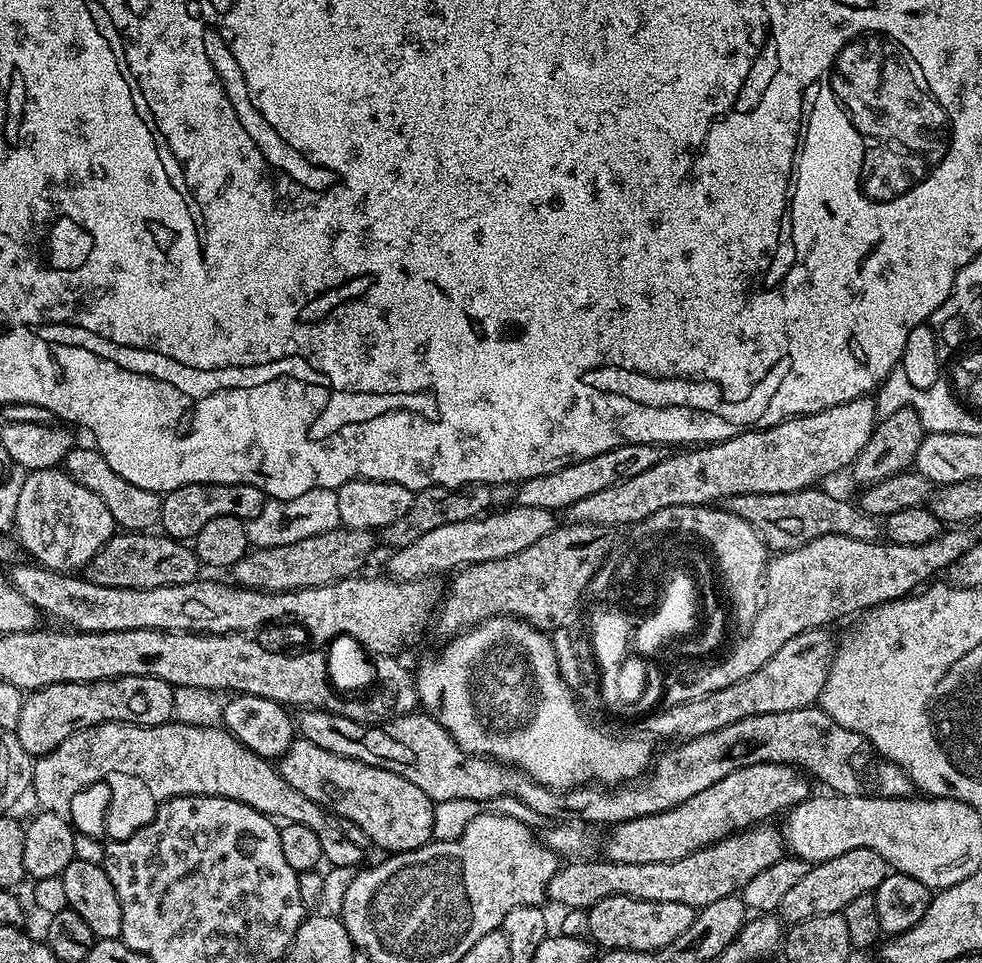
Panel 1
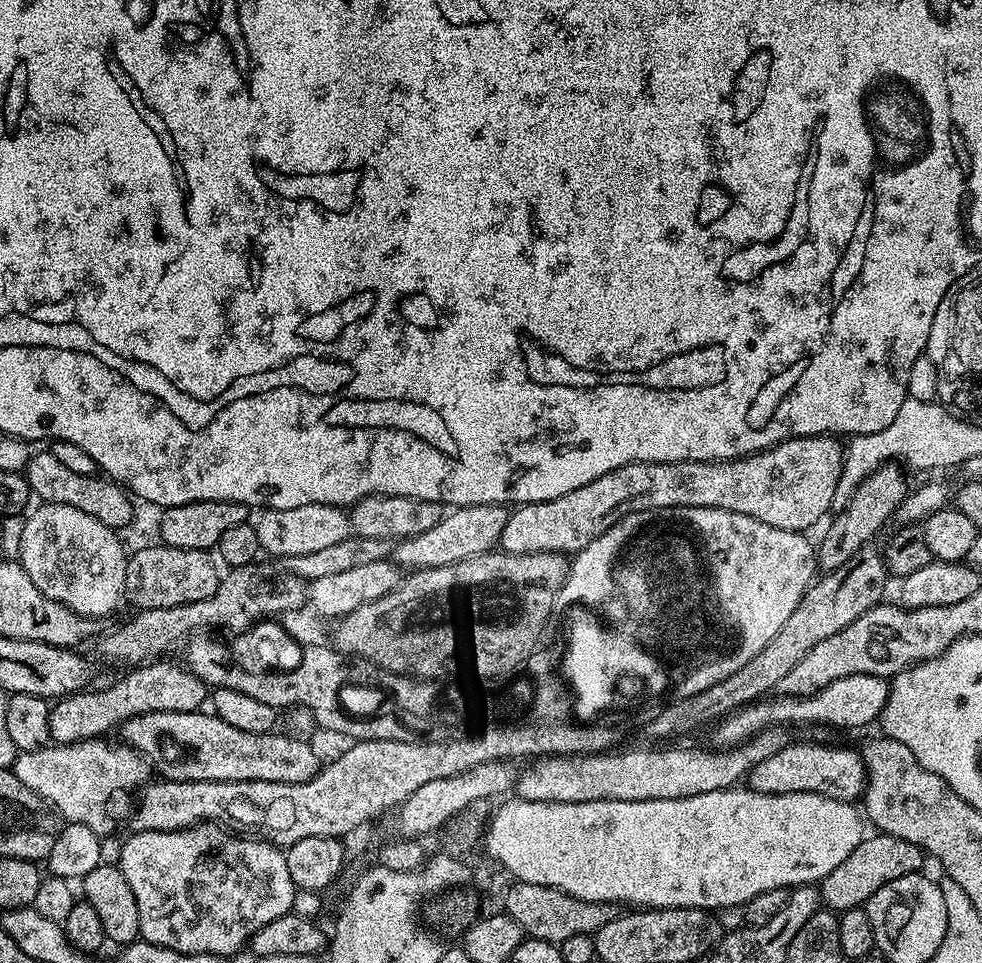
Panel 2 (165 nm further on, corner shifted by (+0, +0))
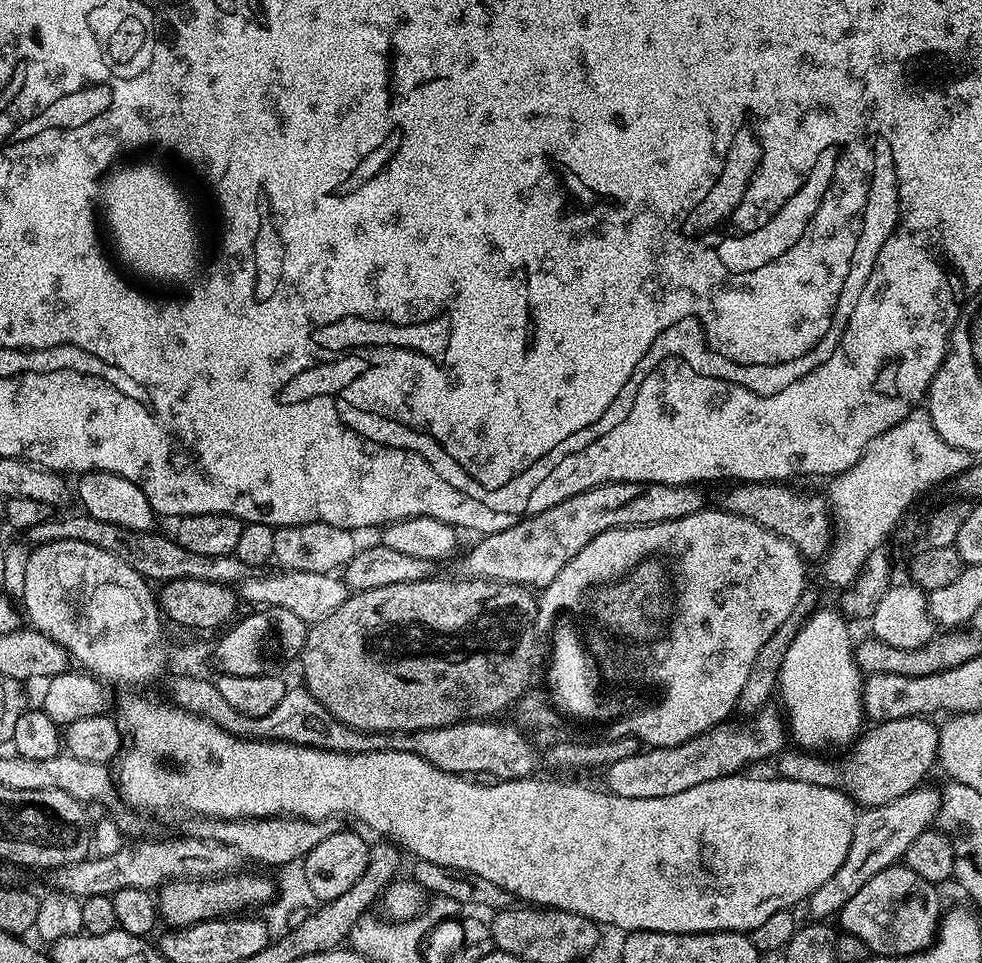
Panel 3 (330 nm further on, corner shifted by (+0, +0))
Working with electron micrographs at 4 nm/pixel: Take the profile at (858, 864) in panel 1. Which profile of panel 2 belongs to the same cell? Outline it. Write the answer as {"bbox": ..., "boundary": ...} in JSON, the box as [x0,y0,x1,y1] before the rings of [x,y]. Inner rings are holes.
{"bbox":[819,834,926,914],"boundary":[[[883,834],[871,835],[865,835],[860,844],[850,850],[850,858],[834,866],[834,870],[830,870],[830,874],[826,874],[823,880],[819,881],[820,898],[825,909],[839,914],[867,905],[869,898],[878,890],[882,890],[886,882],[894,882],[894,878],[909,876],[923,869],[926,856],[917,844]]]}

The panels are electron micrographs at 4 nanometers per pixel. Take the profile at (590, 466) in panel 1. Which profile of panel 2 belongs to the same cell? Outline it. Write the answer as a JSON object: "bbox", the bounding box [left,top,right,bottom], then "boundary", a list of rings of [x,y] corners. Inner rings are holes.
{"bbox":[391,504,509,570],"boundary":[[[466,504],[453,507],[445,511],[438,526],[430,526],[430,530],[422,534],[399,541],[392,549],[391,559],[401,569],[419,570],[441,568],[454,562],[462,562],[466,558],[474,558],[478,554],[486,554],[499,545],[502,530],[506,530],[508,513],[509,509],[503,504]]]}

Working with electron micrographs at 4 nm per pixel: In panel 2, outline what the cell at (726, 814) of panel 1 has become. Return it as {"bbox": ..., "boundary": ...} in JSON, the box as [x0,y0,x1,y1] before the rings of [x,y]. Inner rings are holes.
{"bbox":[746,743,866,802],"boundary":[[[788,743],[766,762],[758,762],[746,777],[747,787],[762,794],[794,794],[817,792],[826,798],[856,802],[864,795],[866,777],[864,758],[852,748],[835,748],[832,744]]]}

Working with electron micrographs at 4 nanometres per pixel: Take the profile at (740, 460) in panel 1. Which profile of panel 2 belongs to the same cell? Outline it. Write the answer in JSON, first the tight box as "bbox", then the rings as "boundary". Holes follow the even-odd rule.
{"bbox":[499,435,845,554],"boundary":[[[835,435],[831,436],[799,436],[793,440],[784,440],[775,444],[773,448],[767,448],[765,452],[753,452],[751,456],[740,456],[737,460],[687,460],[686,462],[638,462],[627,464],[618,470],[610,470],[610,474],[602,474],[602,478],[594,478],[594,482],[586,482],[586,486],[578,486],[578,490],[570,490],[570,494],[562,494],[562,498],[554,498],[546,502],[534,502],[533,504],[521,504],[513,507],[508,513],[506,530],[502,530],[502,538],[499,547],[510,554],[538,554],[539,552],[562,552],[575,554],[581,552],[588,543],[610,530],[622,518],[642,510],[654,510],[662,507],[708,507],[730,510],[738,514],[746,514],[758,518],[758,522],[766,522],[766,526],[778,526],[782,530],[791,532],[804,532],[812,528],[824,515],[827,517],[833,511],[832,503],[838,486],[838,478],[844,469],[845,445]]]}

